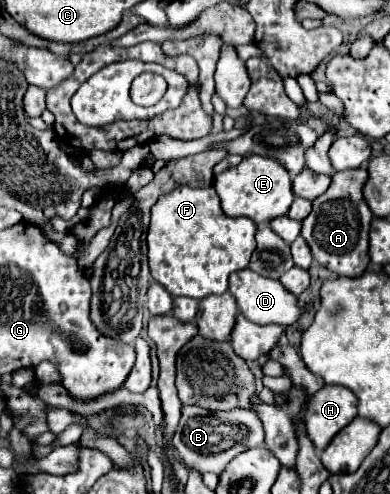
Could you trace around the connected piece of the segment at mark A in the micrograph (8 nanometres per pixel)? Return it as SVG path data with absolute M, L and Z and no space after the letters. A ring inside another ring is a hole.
M346 169L332 175L332 183L318 199L312 201L312 213L302 221L302 237L312 249L314 259L326 269L346 275L360 277L368 265L368 231L372 221L372 211L364 201L362 189L368 179L366 169Z

